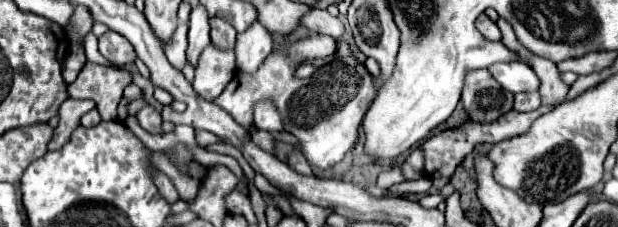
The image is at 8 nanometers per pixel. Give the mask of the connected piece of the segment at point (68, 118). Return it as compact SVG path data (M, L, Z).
M71 98L65 100L59 106L59 126L57 126L55 134L53 134L53 140L51 140L49 150L61 148L69 140L71 132L79 126L81 116L87 114L89 110L93 110L93 108L95 108L95 102L93 100L71 100Z

